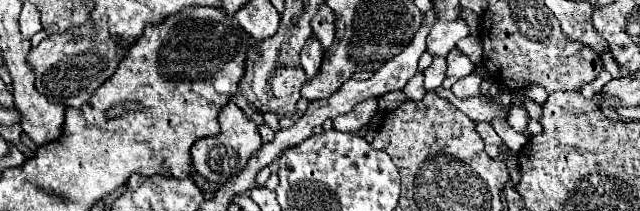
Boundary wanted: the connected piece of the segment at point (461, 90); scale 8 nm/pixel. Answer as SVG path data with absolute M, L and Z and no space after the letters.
M473 71L471 75L459 79L459 81L451 87L451 91L453 91L457 97L461 97L461 99L471 99L471 97L481 97L481 99L485 99L485 95L479 93L481 79L483 79L483 75L481 75L479 71Z

